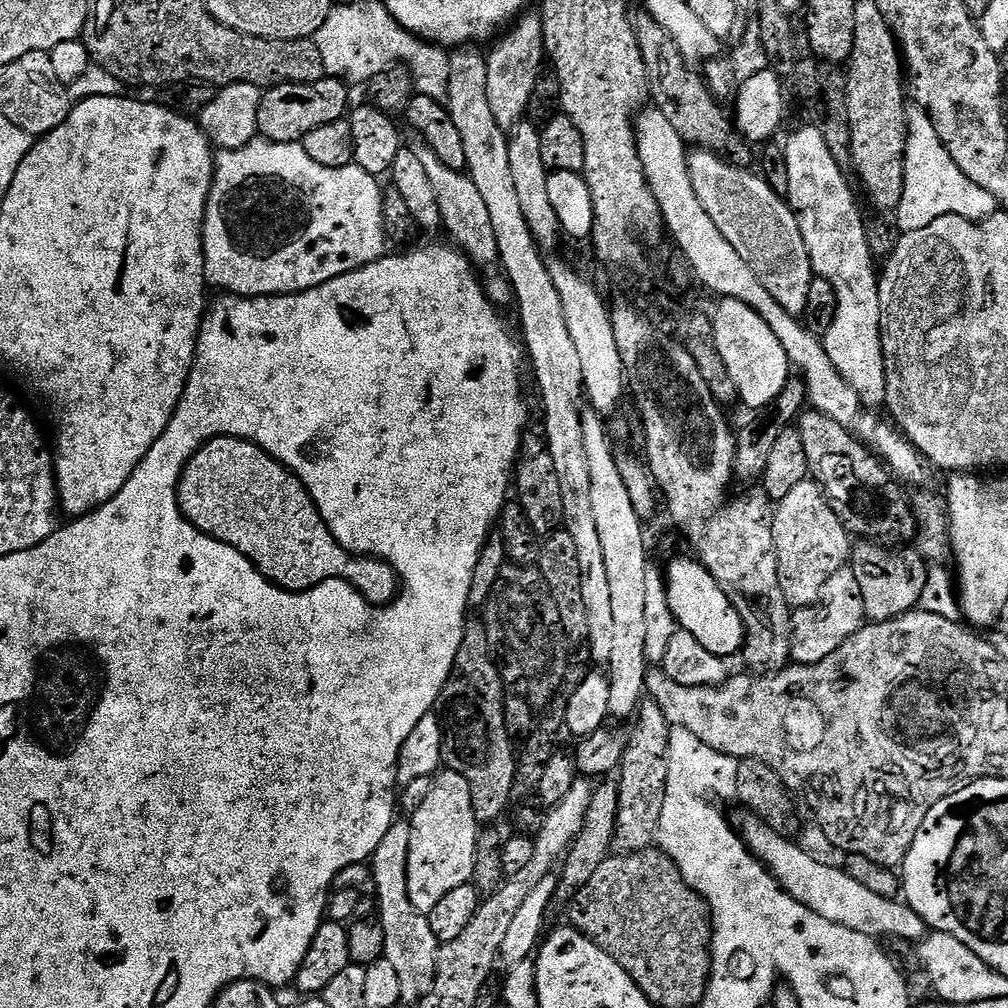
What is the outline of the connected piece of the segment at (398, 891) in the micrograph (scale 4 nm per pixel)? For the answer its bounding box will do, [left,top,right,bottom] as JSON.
[370,818,438,1006]

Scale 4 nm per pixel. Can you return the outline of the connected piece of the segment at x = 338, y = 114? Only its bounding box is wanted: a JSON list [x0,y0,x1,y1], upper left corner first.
[258,75,350,144]

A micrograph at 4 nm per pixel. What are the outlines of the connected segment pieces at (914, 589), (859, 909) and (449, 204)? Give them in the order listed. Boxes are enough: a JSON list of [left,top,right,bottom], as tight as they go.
[[850,539,927,624],[738,814,930,942],[408,136,499,269]]

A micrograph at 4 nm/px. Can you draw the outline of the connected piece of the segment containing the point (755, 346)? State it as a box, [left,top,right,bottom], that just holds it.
[712,298,790,410]

